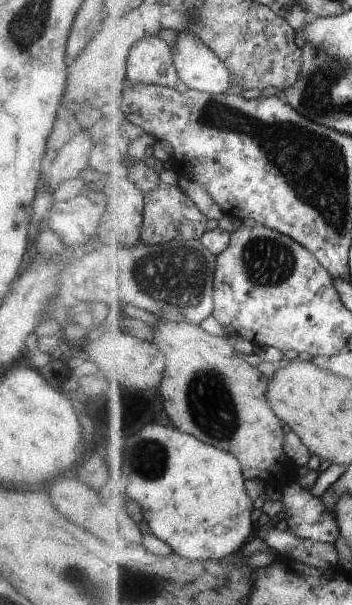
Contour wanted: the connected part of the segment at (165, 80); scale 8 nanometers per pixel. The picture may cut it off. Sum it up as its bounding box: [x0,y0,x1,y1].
[128,34,179,88]

